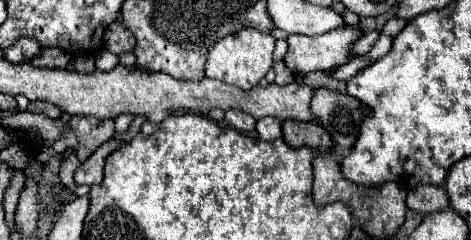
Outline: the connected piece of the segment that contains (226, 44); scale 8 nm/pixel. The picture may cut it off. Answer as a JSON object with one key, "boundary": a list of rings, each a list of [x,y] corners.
{"boundary":[[[242,28],[240,32],[234,32],[222,40],[218,40],[210,50],[206,58],[206,76],[222,80],[226,84],[234,84],[242,90],[250,90],[256,86],[266,72],[272,68],[272,52],[274,52],[274,38],[270,34],[262,34],[254,28]]]}

